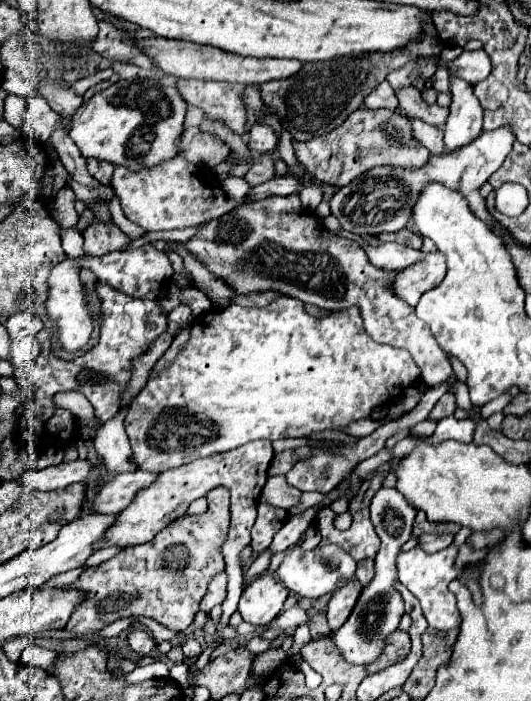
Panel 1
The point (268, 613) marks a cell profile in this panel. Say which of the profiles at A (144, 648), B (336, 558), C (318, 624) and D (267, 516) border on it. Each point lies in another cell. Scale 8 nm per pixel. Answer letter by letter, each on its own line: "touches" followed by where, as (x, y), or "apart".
A: apart
B: touches (281, 582)
C: apart
D: apart

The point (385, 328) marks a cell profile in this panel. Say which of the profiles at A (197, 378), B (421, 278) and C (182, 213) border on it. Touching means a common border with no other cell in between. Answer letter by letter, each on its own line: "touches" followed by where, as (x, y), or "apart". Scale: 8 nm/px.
A: touches (376, 340)
B: touches (396, 294)
C: touches (223, 215)

